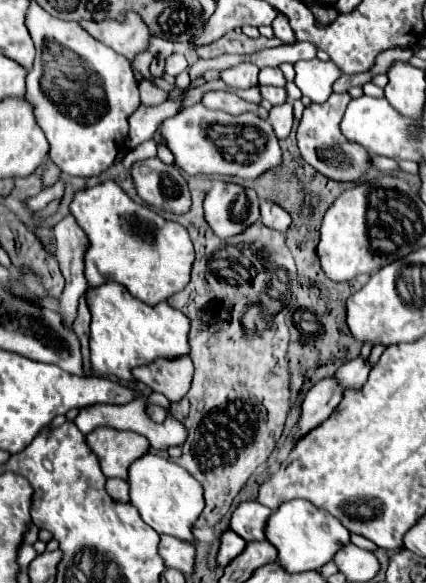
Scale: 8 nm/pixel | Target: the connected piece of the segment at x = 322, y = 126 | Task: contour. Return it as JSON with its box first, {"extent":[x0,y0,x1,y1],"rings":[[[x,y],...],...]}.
{"extent":[297,93,371,181],"rings":[[[331,93],[325,103],[311,103],[309,107],[305,107],[303,119],[297,127],[297,145],[301,157],[321,175],[333,181],[359,181],[371,169],[371,153],[367,149],[361,149],[359,145],[353,145],[353,141],[349,141],[339,129],[349,101],[349,93]]]}

